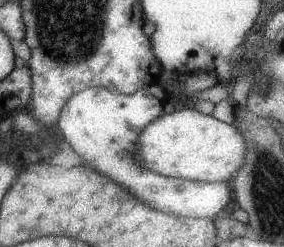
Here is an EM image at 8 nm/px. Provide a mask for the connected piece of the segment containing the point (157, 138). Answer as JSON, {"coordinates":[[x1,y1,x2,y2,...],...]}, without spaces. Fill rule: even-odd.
{"coordinates":[[187,103,144,124,132,144,138,164,160,176,188,181,228,182,244,160,244,140,233,124,196,112]]}

